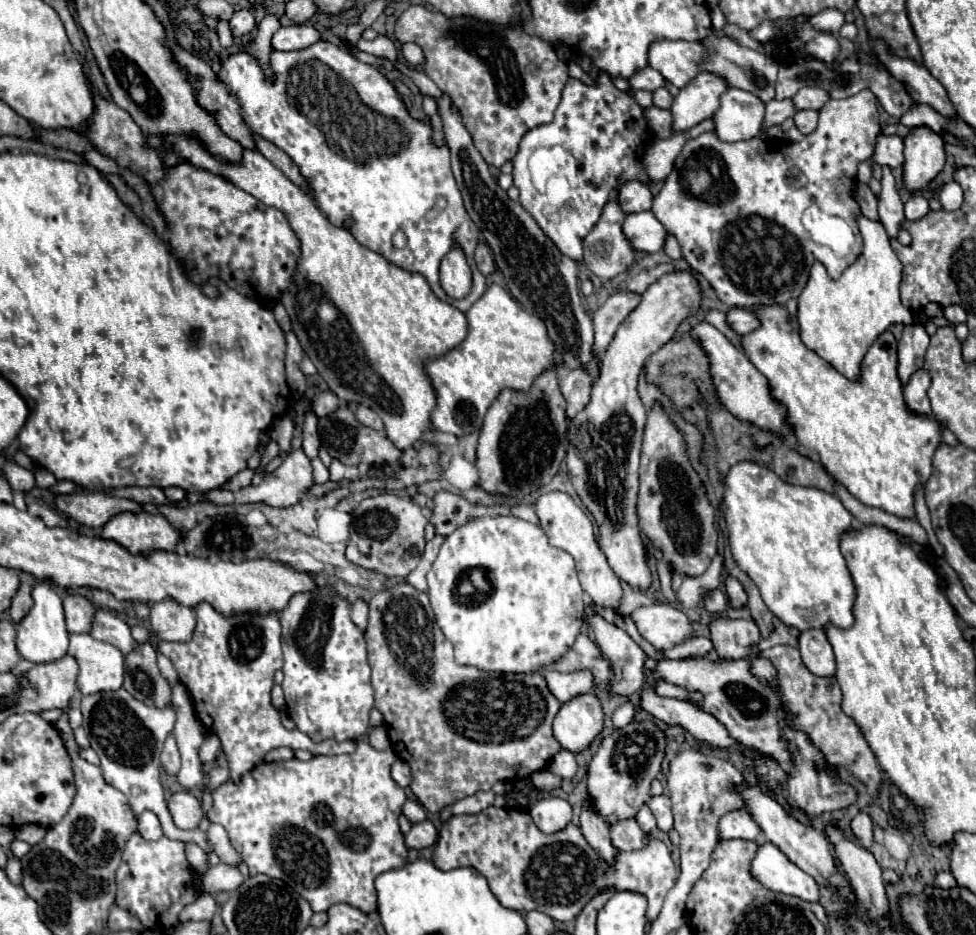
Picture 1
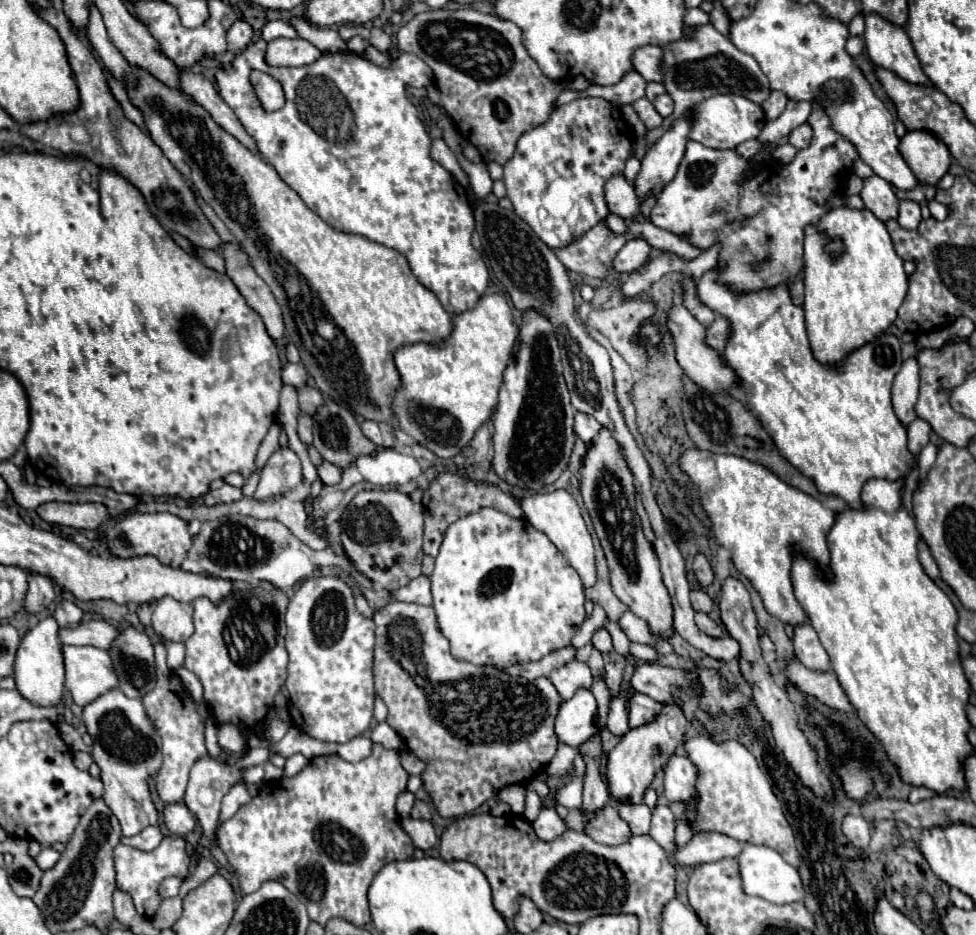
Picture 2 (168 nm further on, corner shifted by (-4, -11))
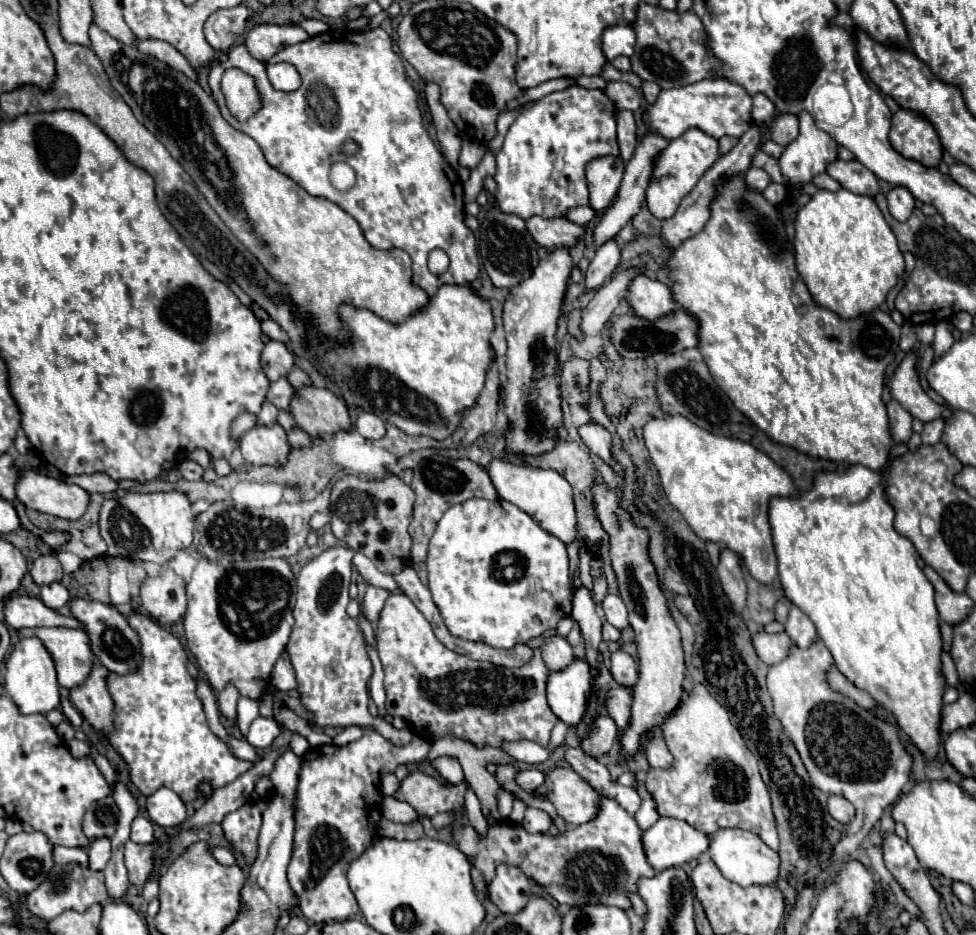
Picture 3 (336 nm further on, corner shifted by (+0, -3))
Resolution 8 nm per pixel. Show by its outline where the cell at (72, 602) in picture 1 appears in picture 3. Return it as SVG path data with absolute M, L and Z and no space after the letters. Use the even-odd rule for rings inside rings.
M55 582L55 584L49 584L49 586L43 586L43 588L41 588L41 600L43 600L43 604L45 604L47 608L59 610L59 608L63 608L65 604L69 604L71 594L67 592L67 588L65 588L63 584Z

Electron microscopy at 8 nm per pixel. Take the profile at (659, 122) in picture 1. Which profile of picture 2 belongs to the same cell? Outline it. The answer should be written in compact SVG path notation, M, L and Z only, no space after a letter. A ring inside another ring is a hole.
M639 98L639 100L635 100L635 102L633 102L633 110L639 114L641 122L643 122L649 130L661 126L661 122L663 122L663 118L655 112L653 104L651 104L647 98Z

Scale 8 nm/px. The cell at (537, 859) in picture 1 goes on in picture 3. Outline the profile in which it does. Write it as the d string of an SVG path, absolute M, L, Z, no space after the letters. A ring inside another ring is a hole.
M601 798L595 820L569 828L557 836L529 834L523 826L503 820L489 826L485 836L481 836L471 824L463 824L453 832L453 842L473 860L473 866L483 874L487 886L495 878L495 868L499 864L511 864L529 880L543 886L553 900L565 906L605 904L629 910L633 908L629 894L637 892L639 878L655 876L657 872L647 864L647 854L643 852L643 830L635 824L633 816L609 798Z

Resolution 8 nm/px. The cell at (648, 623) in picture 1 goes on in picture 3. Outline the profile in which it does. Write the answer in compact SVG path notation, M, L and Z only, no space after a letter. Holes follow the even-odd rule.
M607 594L603 600L603 612L605 612L605 620L609 624L613 624L615 628L623 630L629 626L629 618L627 618L627 606L621 600L621 596L615 594Z

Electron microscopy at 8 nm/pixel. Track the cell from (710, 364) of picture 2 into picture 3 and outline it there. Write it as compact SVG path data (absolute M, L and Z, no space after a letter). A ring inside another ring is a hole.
M643 274L631 282L627 300L635 314L643 316L645 320L659 320L659 316L667 316L667 312L675 312L677 308L675 296L671 296L671 288Z

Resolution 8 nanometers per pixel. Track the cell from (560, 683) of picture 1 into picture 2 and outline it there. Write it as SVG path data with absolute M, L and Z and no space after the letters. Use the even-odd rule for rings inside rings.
M571 660L559 668L555 668L549 674L549 680L553 682L553 686L557 688L557 692L561 694L563 700L571 698L575 694L577 688L591 688L591 680L593 674L589 670L589 666L585 662L579 660Z

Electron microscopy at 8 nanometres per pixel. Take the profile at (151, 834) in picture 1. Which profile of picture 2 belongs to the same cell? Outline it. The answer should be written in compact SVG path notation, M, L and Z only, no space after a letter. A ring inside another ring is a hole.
M147 826L143 832L139 832L137 836L133 838L123 838L121 842L123 844L129 844L133 848L139 848L139 850L155 850L163 840L163 834L157 826Z

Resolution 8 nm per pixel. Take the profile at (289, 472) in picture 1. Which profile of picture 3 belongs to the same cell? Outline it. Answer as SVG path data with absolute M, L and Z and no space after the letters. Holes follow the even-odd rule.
M275 424L271 428L265 428L265 426L251 428L249 432L245 432L241 436L239 448L241 448L243 458L253 466L283 466L287 462L289 452L291 452L291 446L287 442L287 432L279 424Z

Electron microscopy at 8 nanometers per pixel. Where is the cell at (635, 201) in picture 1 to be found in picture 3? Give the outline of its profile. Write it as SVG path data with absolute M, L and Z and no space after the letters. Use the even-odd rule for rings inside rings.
M603 156L587 166L587 182L589 182L589 194L591 194L591 206L597 212L605 212L621 186L625 164L617 156Z

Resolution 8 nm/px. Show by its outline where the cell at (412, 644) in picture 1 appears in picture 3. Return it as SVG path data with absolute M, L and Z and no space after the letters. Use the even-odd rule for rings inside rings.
M391 594L387 598L377 622L375 640L385 672L387 714L401 716L415 734L429 740L455 736L477 748L501 748L503 742L513 740L549 744L557 716L545 698L549 670L541 660L541 650L535 650L533 660L519 668L471 660L441 644L431 624L405 594ZM469 670L479 670L479 680L451 680L455 674Z

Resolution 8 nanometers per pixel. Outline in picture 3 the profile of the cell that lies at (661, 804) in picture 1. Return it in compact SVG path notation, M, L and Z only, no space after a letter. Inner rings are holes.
M645 798L643 804L641 804L641 808L639 808L639 812L635 814L635 820L637 820L637 824L639 824L641 830L651 828L659 820L659 812L655 808L655 800Z

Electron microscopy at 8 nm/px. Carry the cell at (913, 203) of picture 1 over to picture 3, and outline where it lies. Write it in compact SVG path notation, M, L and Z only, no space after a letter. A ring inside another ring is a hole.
M897 186L893 188L889 194L887 194L887 202L889 202L889 212L895 220L903 222L911 216L913 212L913 206L915 206L915 198L911 196L911 192L903 186Z

